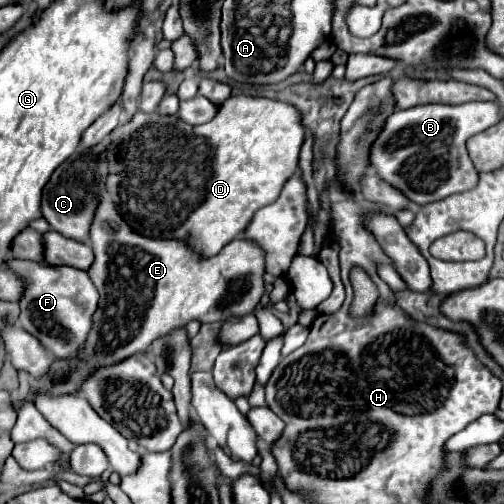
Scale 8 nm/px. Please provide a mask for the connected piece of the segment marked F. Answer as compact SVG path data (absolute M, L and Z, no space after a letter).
M11 258L7 264L11 266L27 284L27 292L23 294L23 300L19 302L21 314L19 322L23 328L33 334L55 358L59 360L69 360L73 358L79 348L83 348L89 330L93 326L93 314L99 304L99 292L87 272L69 268L69 266L59 266L51 268L45 266L43 262L27 262L27 260L15 260Z

